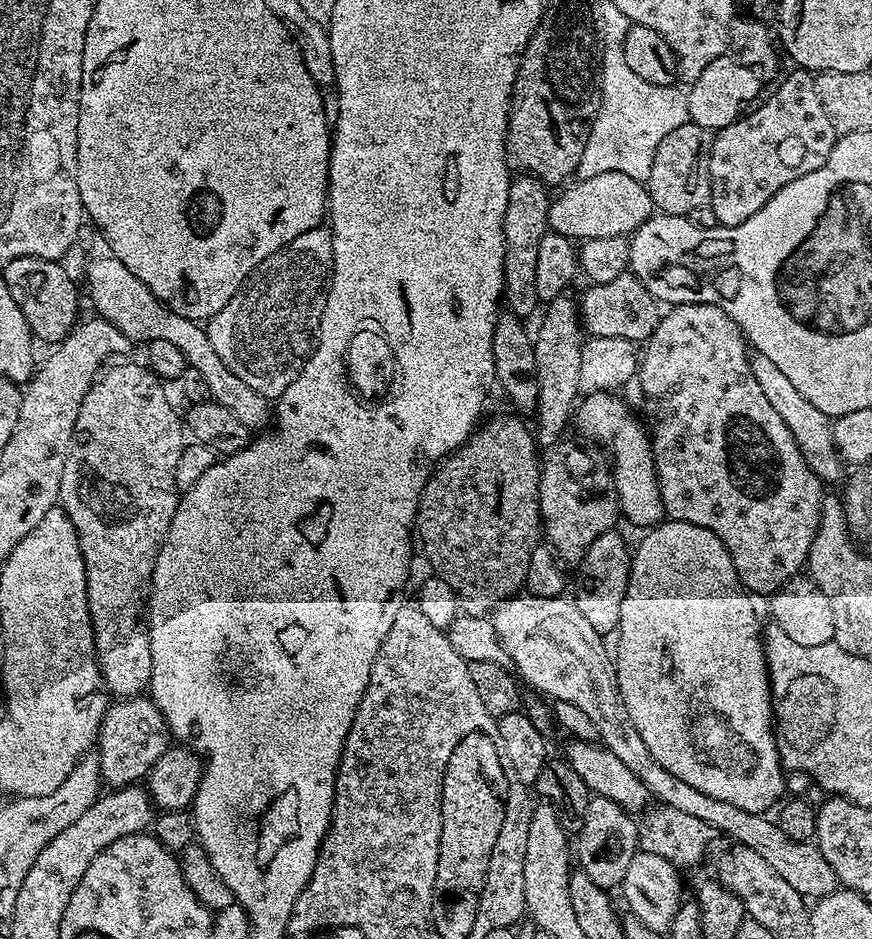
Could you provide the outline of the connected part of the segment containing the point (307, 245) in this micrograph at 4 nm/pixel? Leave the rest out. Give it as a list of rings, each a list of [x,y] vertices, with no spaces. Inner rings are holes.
[[[321,226],[314,230],[306,230],[306,234],[298,234],[294,242],[280,248],[270,258],[266,258],[253,270],[244,284],[218,314],[207,321],[208,337],[214,350],[242,382],[248,383],[253,390],[258,390],[270,402],[275,401],[294,382],[294,378],[302,370],[309,352],[314,347],[314,337],[320,330],[320,319],[324,309],[324,298],[328,294],[328,286],[332,278],[332,259],[334,246],[332,233]]]

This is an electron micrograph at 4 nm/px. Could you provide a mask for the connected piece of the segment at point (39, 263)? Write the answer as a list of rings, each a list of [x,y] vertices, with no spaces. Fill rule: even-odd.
[[[23,256],[14,258],[14,262],[2,269],[2,278],[6,286],[10,286],[10,294],[14,294],[14,302],[18,302],[33,337],[37,341],[45,340],[48,346],[55,346],[66,339],[81,315],[80,300],[76,297],[76,284],[64,266],[58,260]]]

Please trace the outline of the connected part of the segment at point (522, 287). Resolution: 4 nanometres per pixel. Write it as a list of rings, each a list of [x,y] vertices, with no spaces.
[[[518,174],[509,181],[506,215],[503,219],[503,299],[509,311],[521,318],[528,318],[540,302],[535,286],[535,271],[538,268],[539,243],[549,231],[548,212],[551,201],[546,192],[547,187],[534,176]]]

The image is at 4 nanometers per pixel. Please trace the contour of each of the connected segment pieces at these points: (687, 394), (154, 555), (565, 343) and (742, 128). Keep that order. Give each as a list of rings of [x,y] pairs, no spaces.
[[[677,304],[669,307],[661,315],[654,334],[648,337],[643,345],[642,355],[638,360],[639,380],[640,392],[644,395],[644,408],[648,411],[649,418],[652,419],[650,439],[652,452],[656,455],[656,477],[665,517],[678,522],[690,522],[694,526],[702,526],[714,533],[722,542],[722,546],[726,546],[726,550],[734,562],[734,570],[745,589],[757,597],[759,597],[758,595],[765,596],[765,598],[771,597],[805,567],[808,551],[811,549],[811,543],[814,542],[816,531],[819,528],[820,504],[826,492],[825,489],[820,489],[822,487],[821,479],[807,464],[798,442],[787,429],[781,415],[770,406],[769,399],[762,394],[761,387],[758,386],[758,381],[751,372],[750,352],[746,347],[744,333],[736,325],[734,318],[730,318],[730,314],[726,314],[726,310],[713,304]]]
[[[112,362],[107,365],[101,371],[100,375],[97,376],[96,381],[90,386],[90,390],[86,394],[84,398],[82,398],[82,402],[78,406],[78,418],[74,422],[74,434],[70,438],[70,446],[66,450],[66,460],[62,462],[62,480],[60,482],[60,498],[58,501],[59,507],[63,508],[66,515],[70,518],[70,522],[74,526],[74,530],[78,536],[78,546],[82,550],[82,562],[84,563],[84,569],[86,570],[86,602],[88,603],[88,610],[90,616],[90,622],[92,623],[92,633],[94,634],[94,650],[96,651],[96,661],[98,662],[98,666],[100,667],[100,673],[102,674],[102,678],[104,679],[104,687],[107,689],[109,693],[113,697],[116,698],[127,698],[129,696],[139,696],[141,693],[145,691],[152,683],[152,659],[150,658],[150,642],[148,641],[148,634],[146,631],[146,624],[142,617],[145,615],[146,612],[146,601],[148,598],[148,593],[152,586],[152,571],[154,570],[154,562],[158,558],[158,554],[160,553],[160,548],[164,544],[164,539],[166,538],[166,534],[170,530],[170,522],[174,518],[174,514],[176,513],[176,505],[178,503],[178,489],[176,483],[174,482],[174,470],[178,466],[178,454],[182,454],[182,450],[184,449],[184,445],[186,443],[186,428],[185,425],[182,423],[182,416],[176,413],[176,408],[174,405],[168,401],[168,392],[165,385],[162,383],[160,377],[156,376],[151,368],[145,366],[143,363],[140,364],[120,364],[124,362]]]
[[[565,294],[547,301],[548,313],[540,320],[540,329],[534,332],[533,354],[536,359],[535,377],[540,389],[534,415],[534,437],[541,449],[548,450],[561,443],[564,427],[570,424],[581,395],[582,346],[586,333],[580,319],[580,309],[575,299]]]
[[[807,70],[792,71],[796,72],[775,85],[776,93],[765,104],[757,103],[739,120],[713,135],[710,203],[719,227],[733,228],[746,222],[746,218],[762,210],[782,186],[790,186],[790,182],[802,178],[802,174],[810,174],[822,166],[826,158],[830,158],[830,150],[834,150],[838,134],[834,126],[830,126],[826,110],[822,110],[815,75]]]

